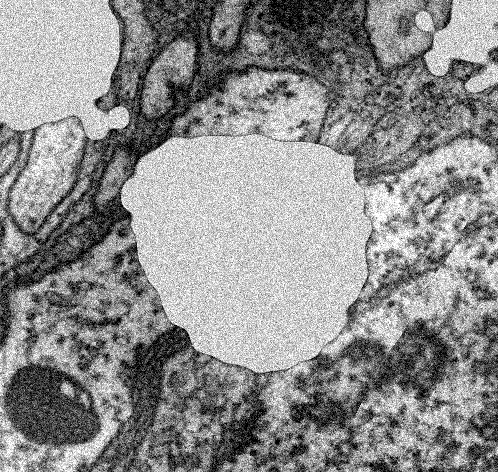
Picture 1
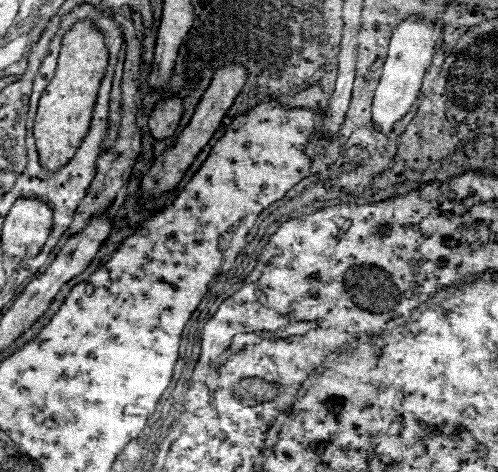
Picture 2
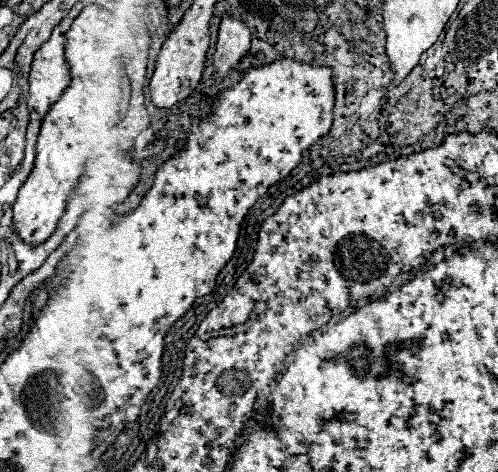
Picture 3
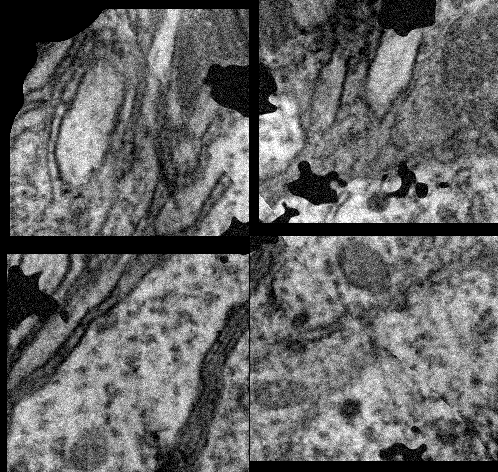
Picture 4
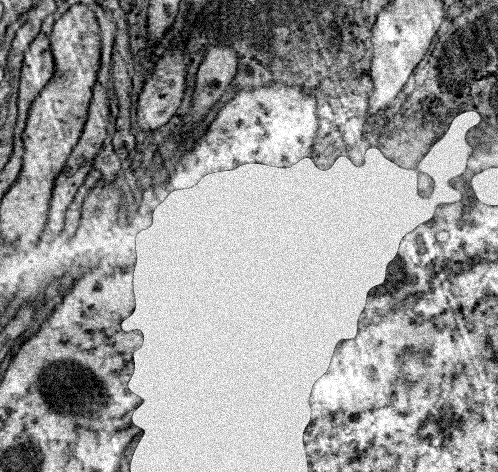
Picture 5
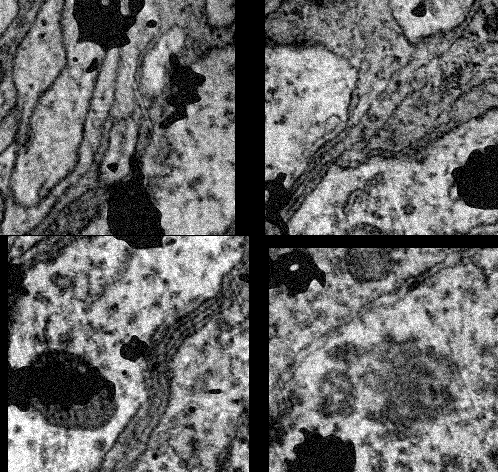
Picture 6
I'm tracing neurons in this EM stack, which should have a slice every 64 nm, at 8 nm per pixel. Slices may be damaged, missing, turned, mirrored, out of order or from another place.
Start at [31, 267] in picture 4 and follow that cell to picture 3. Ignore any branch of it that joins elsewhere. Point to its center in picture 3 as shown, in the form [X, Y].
[67, 137]

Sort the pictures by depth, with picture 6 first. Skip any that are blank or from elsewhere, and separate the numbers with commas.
6, 1, 3, 5, 2, 4

